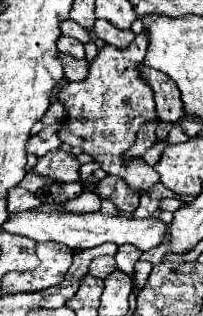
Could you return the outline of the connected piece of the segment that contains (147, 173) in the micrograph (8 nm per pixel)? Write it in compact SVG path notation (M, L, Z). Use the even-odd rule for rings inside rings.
M145 32L135 36L131 46L125 50L105 44L89 64L87 78L81 82L67 82L57 92L57 100L65 106L65 120L59 130L61 142L91 154L107 174L121 176L129 188L139 194L151 190L159 182L155 168L151 168L143 158L125 158L125 152L135 144L137 130L145 122L157 120L153 92L137 74L137 64L143 62L147 44Z

